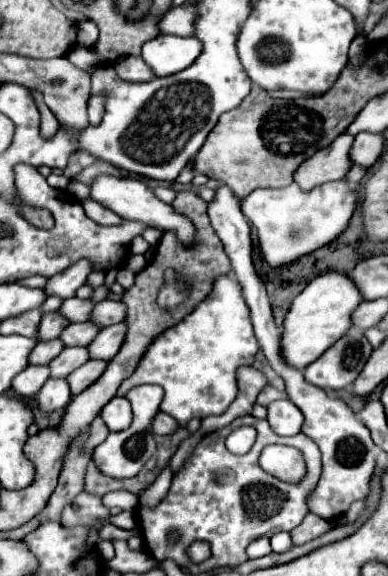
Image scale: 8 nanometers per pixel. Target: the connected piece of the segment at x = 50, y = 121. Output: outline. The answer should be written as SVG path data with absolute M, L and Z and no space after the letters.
M32 89L32 95L34 95L34 101L36 101L38 111L40 111L40 133L44 137L52 137L52 135L58 131L58 121L56 121L56 117L52 115L52 111L46 107L44 97L40 97L40 93L36 93L34 89Z

